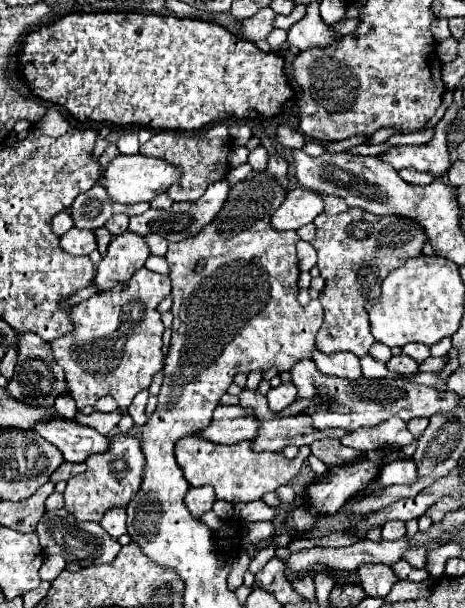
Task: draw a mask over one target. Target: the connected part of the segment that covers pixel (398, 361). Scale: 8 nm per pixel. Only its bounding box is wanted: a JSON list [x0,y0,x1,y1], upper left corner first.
[387,355,419,375]

